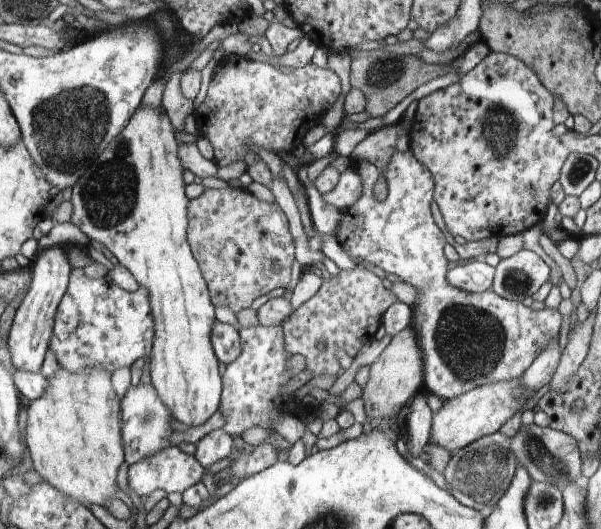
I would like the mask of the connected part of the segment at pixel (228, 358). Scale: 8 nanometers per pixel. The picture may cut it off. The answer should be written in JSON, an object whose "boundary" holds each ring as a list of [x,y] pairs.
{"boundary":[[[216,320],[213,331],[213,347],[223,366],[234,363],[242,355],[242,341],[234,325]]]}

